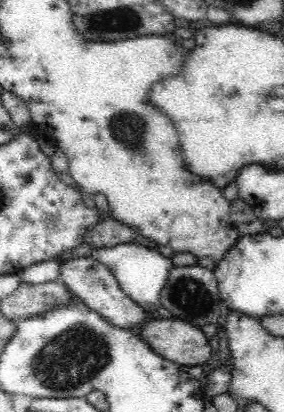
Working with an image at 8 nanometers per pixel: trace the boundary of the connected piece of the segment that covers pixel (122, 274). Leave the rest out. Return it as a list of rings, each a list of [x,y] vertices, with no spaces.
[[[132,241],[127,244],[115,245],[114,247],[92,248],[90,256],[100,261],[112,273],[115,273],[116,281],[122,292],[126,293],[136,304],[150,313],[156,312],[161,306],[160,291],[166,285],[168,273],[174,267],[172,260],[163,254],[158,255],[158,250]]]

